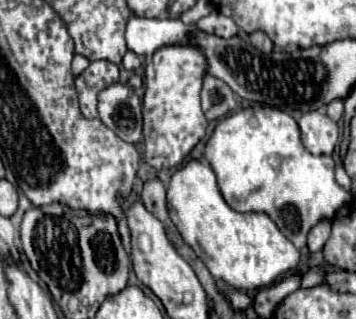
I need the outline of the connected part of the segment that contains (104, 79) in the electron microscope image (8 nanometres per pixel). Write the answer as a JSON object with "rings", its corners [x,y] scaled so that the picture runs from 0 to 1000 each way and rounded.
{"rings":[[[256,191],[250,210],[211,241],[211,273],[222,298],[228,354],[244,373],[272,367],[272,304],[289,279],[334,254],[334,210],[312,191]]]}

